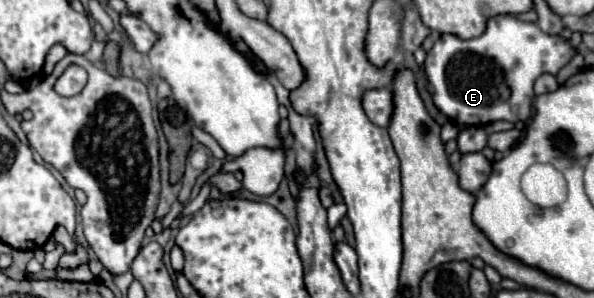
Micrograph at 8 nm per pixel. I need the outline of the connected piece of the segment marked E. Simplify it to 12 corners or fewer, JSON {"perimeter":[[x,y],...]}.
{"perimeter":[[516,16],[432,46],[424,74],[454,124],[532,116],[570,42]]}

